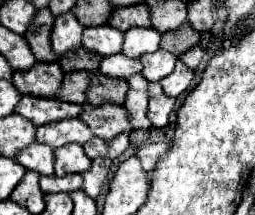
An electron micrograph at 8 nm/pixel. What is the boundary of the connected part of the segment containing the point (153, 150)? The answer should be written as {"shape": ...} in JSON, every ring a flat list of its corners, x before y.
{"shape":[[153,143,153,145,145,145,137,151,137,157,141,159,141,165,143,165,143,171,153,171,155,169,155,163,159,161,161,155,165,155,167,151,167,143]]}

